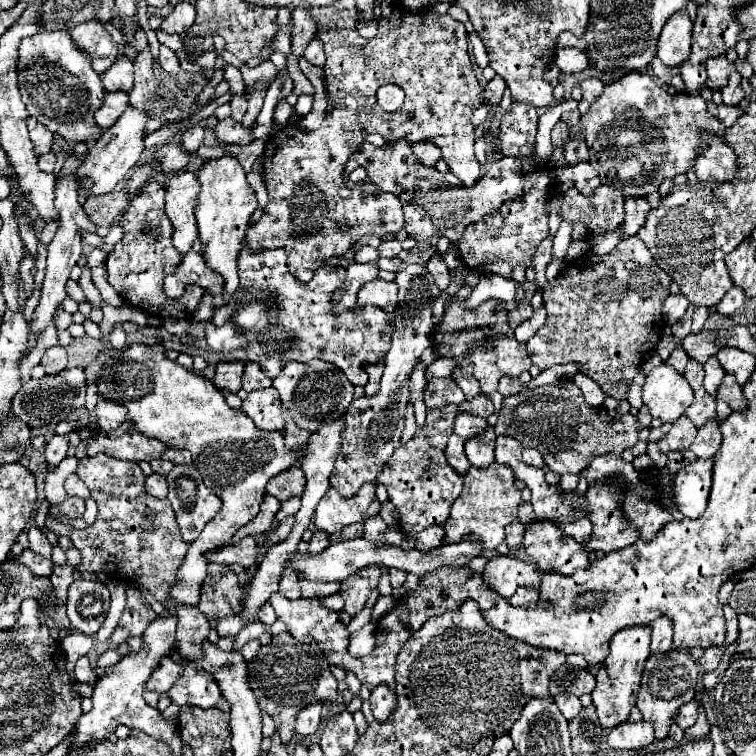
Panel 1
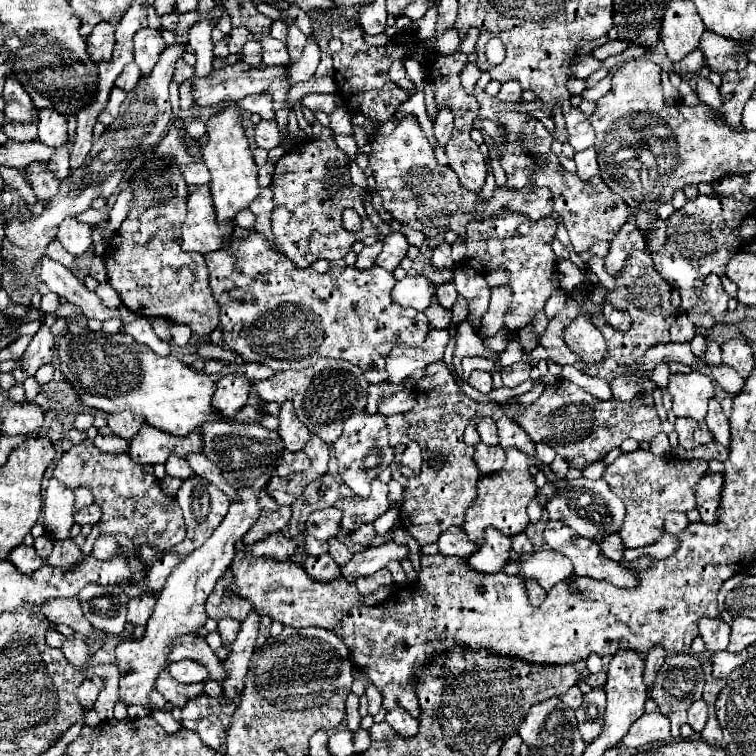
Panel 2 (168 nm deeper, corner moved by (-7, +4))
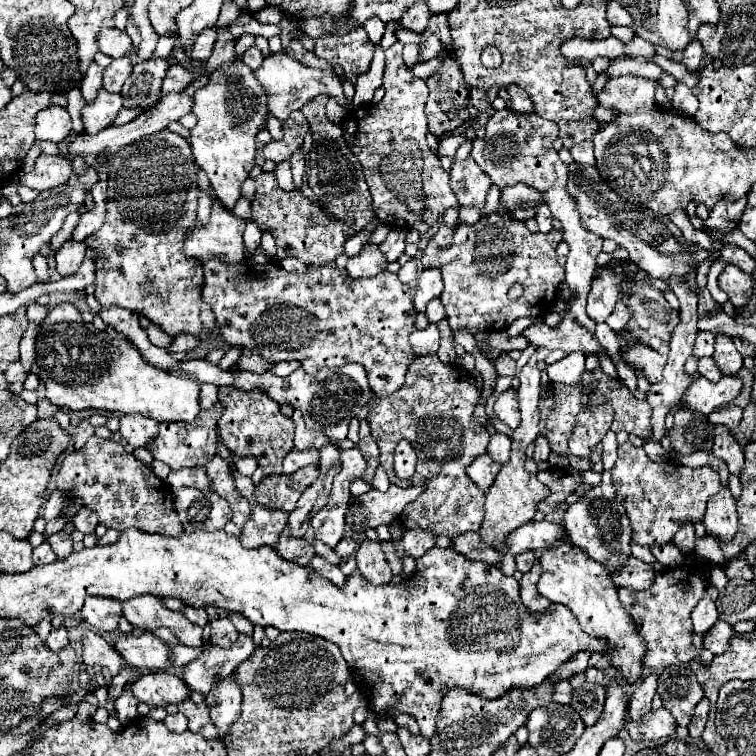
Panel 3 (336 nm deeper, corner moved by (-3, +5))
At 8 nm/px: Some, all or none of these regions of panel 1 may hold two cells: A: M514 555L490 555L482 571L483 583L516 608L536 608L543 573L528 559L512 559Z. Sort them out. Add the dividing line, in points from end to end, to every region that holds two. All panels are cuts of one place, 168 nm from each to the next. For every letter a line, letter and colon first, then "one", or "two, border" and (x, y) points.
A: two, border (538, 588), (522, 585), (509, 599)

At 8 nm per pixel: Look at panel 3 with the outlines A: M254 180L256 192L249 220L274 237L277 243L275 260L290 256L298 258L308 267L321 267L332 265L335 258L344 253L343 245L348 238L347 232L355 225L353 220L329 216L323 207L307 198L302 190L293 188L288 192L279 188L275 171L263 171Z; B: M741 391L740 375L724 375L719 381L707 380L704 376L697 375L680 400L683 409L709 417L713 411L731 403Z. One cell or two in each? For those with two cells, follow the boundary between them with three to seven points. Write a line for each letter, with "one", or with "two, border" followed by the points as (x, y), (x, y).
A: one
B: one

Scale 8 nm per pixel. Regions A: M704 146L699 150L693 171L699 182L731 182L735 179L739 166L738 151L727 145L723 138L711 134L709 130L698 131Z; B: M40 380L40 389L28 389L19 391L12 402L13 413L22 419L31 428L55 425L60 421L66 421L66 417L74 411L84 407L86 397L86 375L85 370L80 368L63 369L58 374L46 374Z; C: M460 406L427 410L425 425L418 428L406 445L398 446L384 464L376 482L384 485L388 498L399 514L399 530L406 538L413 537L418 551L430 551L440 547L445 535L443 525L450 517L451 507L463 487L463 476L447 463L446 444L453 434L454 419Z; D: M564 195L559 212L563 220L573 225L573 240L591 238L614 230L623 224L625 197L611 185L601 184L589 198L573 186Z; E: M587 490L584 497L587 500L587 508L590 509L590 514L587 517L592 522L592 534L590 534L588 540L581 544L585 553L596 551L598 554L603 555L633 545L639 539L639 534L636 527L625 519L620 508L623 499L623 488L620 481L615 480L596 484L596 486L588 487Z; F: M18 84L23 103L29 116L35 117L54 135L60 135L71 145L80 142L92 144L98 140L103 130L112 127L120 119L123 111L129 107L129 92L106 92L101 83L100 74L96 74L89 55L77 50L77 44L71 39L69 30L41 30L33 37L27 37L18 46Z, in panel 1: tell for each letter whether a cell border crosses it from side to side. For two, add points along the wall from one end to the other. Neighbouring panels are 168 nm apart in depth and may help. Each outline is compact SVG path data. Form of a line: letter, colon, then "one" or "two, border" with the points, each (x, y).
A: one
B: one
C: two, border (442, 526), (440, 524), (427, 526), (412, 536)
D: one
E: one
F: two, border (107, 92), (94, 113), (95, 122), (103, 129)

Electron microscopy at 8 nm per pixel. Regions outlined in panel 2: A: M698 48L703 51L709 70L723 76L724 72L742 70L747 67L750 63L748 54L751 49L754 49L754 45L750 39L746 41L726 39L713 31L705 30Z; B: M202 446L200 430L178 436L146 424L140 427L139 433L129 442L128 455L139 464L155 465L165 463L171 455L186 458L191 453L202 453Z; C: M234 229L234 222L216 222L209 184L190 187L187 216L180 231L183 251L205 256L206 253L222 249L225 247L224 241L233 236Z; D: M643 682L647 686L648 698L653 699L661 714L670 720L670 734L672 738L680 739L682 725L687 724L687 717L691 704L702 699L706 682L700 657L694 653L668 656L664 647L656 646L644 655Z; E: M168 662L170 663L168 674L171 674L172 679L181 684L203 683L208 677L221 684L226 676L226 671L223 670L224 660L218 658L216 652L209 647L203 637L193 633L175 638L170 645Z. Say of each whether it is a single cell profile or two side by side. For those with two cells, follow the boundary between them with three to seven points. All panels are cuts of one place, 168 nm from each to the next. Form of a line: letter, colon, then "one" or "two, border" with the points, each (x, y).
A: one
B: one
C: one
D: two, border (668, 656), (658, 668), (649, 692)
E: two, border (170, 663), (183, 658), (191, 658), (200, 662), (207, 669), (207, 673), (210, 676)

